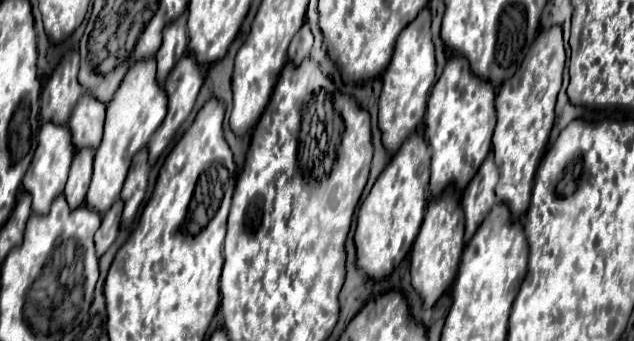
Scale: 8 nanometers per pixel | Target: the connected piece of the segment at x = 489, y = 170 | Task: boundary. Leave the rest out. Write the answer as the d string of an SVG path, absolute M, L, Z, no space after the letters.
M490 153L462 195L462 209L466 219L466 241L470 241L470 237L482 223L482 219L496 203L496 195L494 195L496 183L498 183L498 169Z

